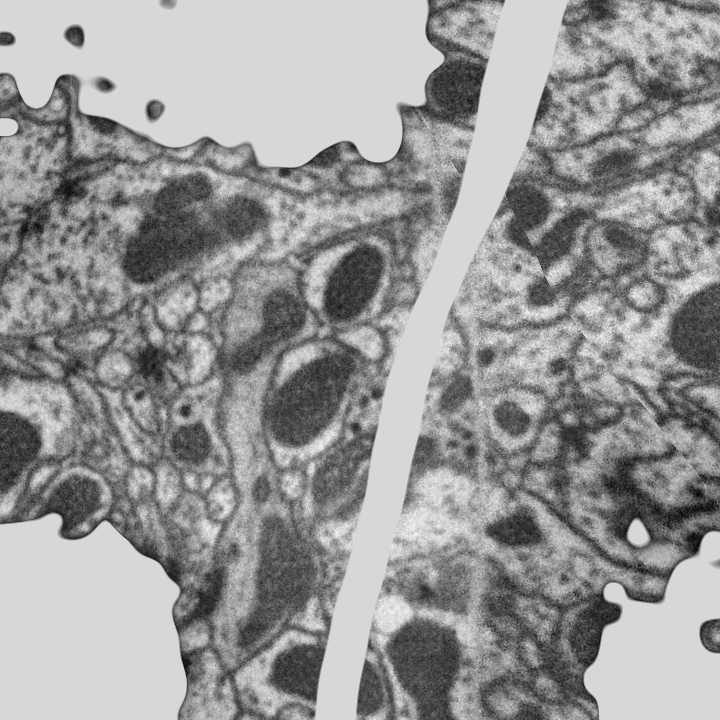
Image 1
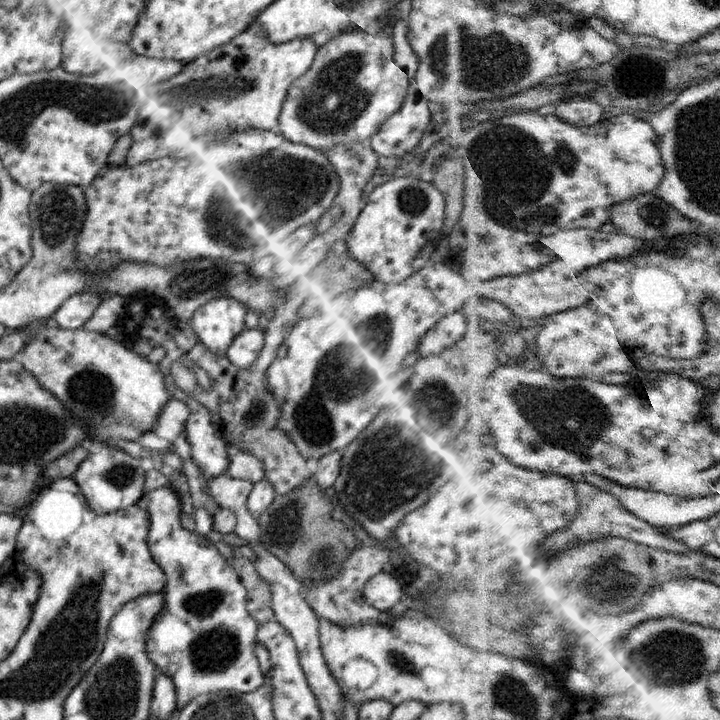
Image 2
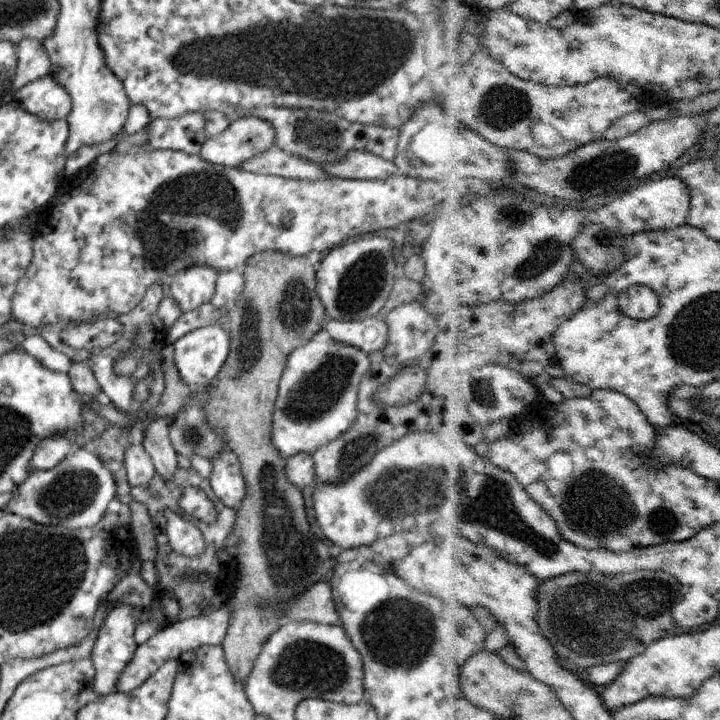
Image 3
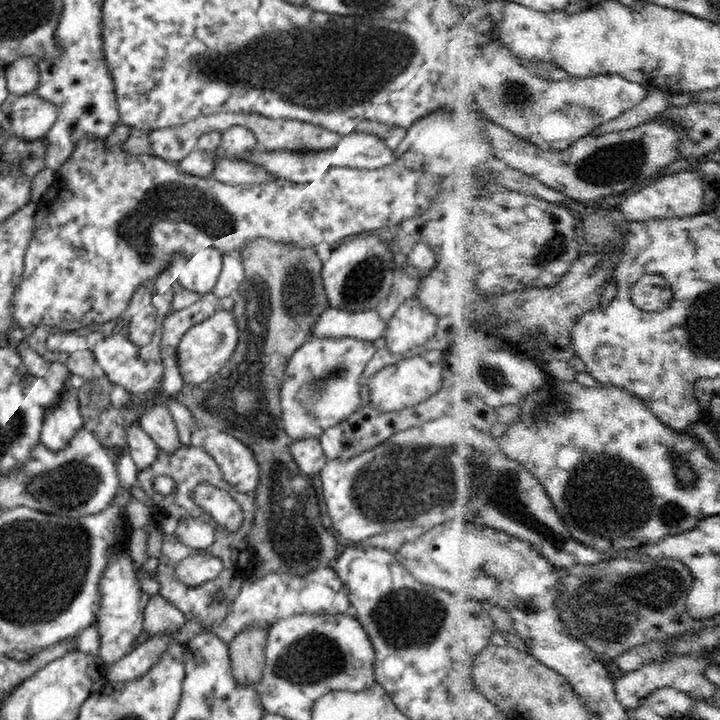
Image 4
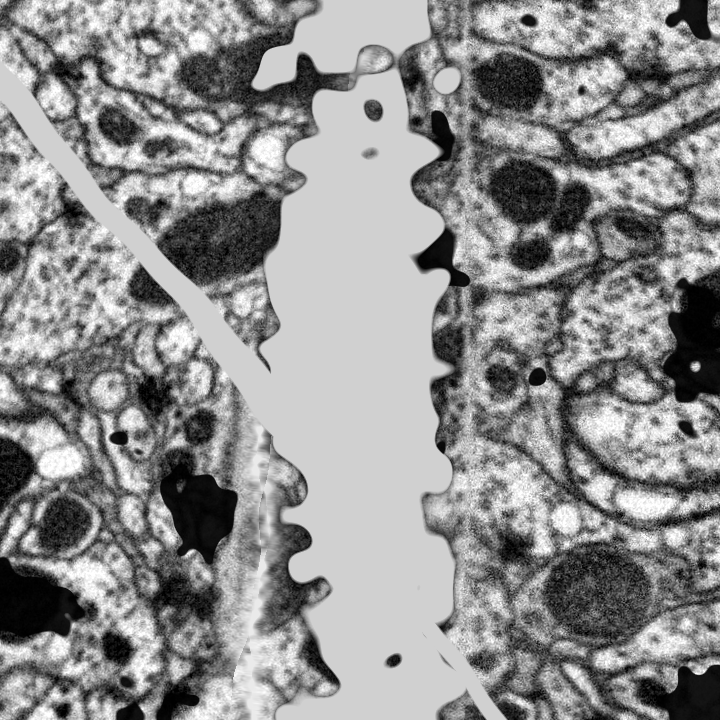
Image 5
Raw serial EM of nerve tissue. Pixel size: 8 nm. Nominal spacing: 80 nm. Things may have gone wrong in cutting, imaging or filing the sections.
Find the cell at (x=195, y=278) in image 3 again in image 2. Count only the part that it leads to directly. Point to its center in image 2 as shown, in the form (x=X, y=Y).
(x=216, y=323)

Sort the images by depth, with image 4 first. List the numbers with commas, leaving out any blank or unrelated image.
4, 3, 1, 5, 2

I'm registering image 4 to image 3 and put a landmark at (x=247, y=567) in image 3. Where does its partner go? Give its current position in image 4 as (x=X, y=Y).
(x=257, y=558)

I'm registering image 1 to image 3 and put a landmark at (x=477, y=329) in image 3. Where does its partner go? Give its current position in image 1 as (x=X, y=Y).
(x=500, y=345)

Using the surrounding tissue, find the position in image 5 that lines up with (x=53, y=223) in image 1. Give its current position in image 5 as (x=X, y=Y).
(x=55, y=243)

